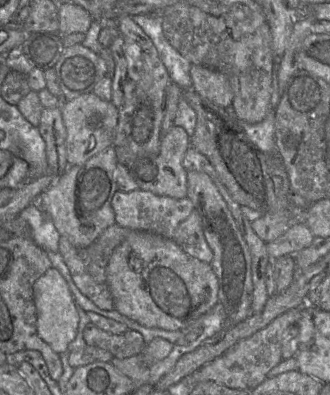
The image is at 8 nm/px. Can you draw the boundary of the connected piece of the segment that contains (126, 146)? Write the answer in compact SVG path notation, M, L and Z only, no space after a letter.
M123 16L116 21L118 31L136 42L142 51L142 76L133 96L118 108L118 122L111 147L119 164L126 166L140 155L156 155L160 149L164 99L167 86L172 82L152 40L131 18Z

